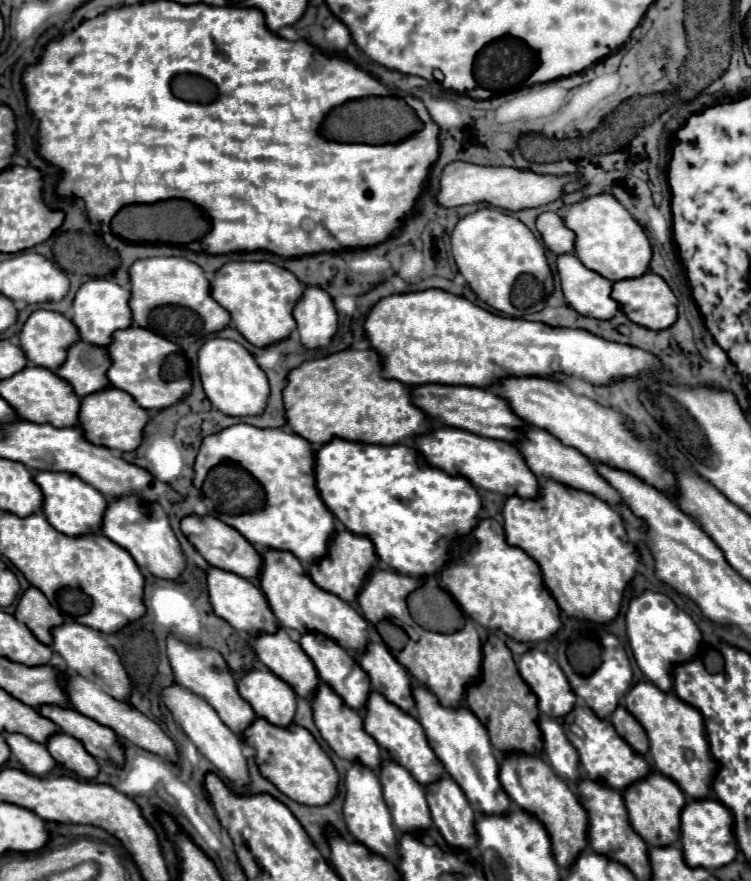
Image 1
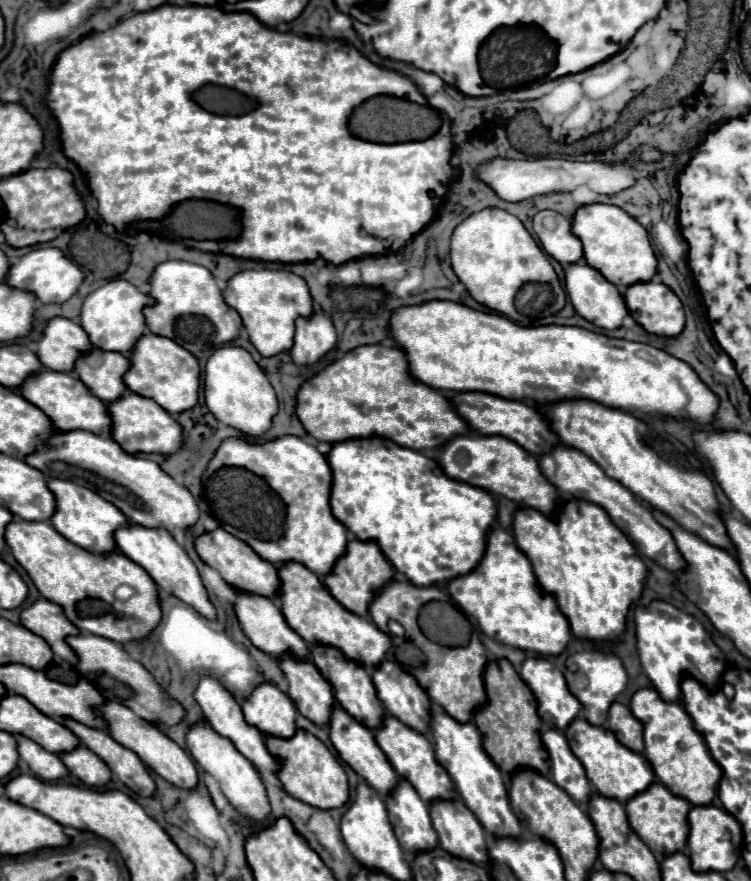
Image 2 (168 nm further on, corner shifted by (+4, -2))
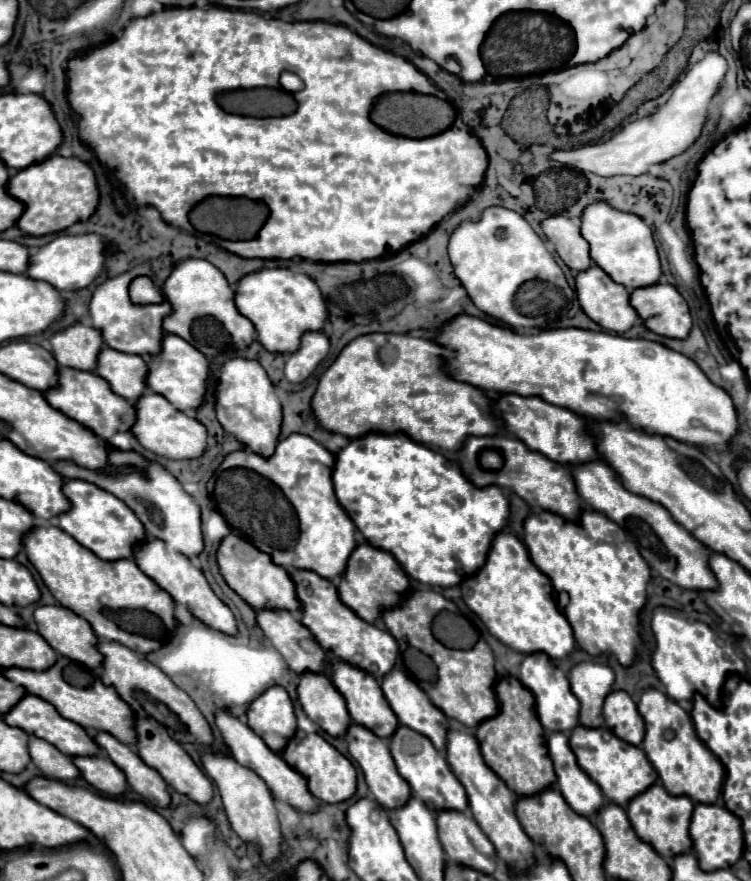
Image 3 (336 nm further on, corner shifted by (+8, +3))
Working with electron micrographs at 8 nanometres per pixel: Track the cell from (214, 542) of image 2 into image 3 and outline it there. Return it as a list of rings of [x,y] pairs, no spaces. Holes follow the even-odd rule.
[[[236,534],[224,536],[218,546],[218,552],[216,552],[216,562],[218,562],[218,570],[224,576],[224,580],[228,582],[228,586],[242,600],[246,600],[252,608],[256,608],[256,610],[258,608],[284,608],[290,612],[296,612],[300,608],[290,574],[284,568],[280,568],[278,564],[274,564],[268,554],[260,552],[248,540],[240,538]]]

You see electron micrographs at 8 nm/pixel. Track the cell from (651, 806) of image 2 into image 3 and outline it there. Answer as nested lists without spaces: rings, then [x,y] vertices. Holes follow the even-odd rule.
[[[652,784],[652,788],[648,788],[646,792],[628,802],[626,812],[638,838],[650,844],[664,860],[672,860],[674,856],[692,850],[692,840],[688,834],[692,810],[694,802],[688,796],[672,796],[660,784]]]

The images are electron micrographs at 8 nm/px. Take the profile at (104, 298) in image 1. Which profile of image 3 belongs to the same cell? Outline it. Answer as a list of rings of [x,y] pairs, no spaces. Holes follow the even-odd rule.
[[[148,264],[136,266],[96,286],[92,300],[90,300],[90,318],[92,318],[92,326],[102,334],[104,344],[108,344],[110,348],[126,352],[126,354],[154,356],[156,352],[160,352],[160,342],[164,334],[160,324],[162,324],[162,318],[170,312],[170,304],[166,300],[160,304],[132,304],[128,286],[138,276],[152,276]]]

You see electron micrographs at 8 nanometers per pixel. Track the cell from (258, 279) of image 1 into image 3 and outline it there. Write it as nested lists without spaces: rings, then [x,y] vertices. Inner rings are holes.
[[[264,268],[264,270],[258,270],[258,272],[246,274],[236,286],[234,302],[236,302],[238,312],[244,314],[254,324],[258,342],[268,352],[282,352],[282,354],[296,352],[296,348],[300,346],[300,336],[306,330],[322,330],[326,314],[328,314],[318,286],[306,274],[294,274],[288,268]]]

